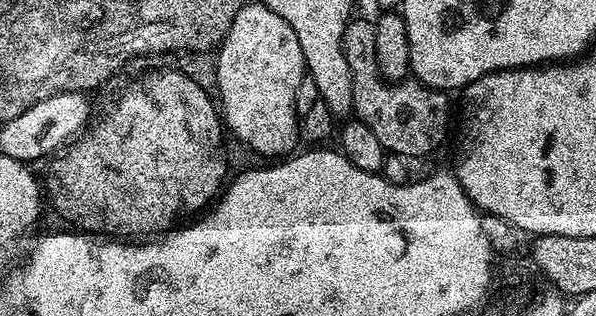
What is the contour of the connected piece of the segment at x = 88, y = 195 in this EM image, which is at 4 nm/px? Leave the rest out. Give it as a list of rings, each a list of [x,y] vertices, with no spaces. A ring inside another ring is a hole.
[[[182,69],[170,70],[174,71],[148,72],[135,87],[130,87],[123,93],[122,100],[120,100],[94,128],[91,126],[85,133],[79,134],[65,150],[55,154],[53,158],[49,160],[49,163],[51,162],[50,172],[46,175],[46,183],[44,179],[44,191],[45,194],[46,191],[50,194],[50,203],[58,210],[59,217],[67,219],[67,221],[70,222],[67,224],[69,224],[71,228],[77,229],[82,233],[97,233],[102,237],[117,237],[122,241],[129,240],[131,237],[157,237],[171,230],[179,221],[185,220],[187,217],[209,208],[211,204],[215,202],[219,192],[223,190],[224,184],[227,182],[226,151],[222,148],[224,123],[220,118],[219,108],[216,106],[215,100],[213,103],[205,89],[190,76],[193,74],[187,73]]]

